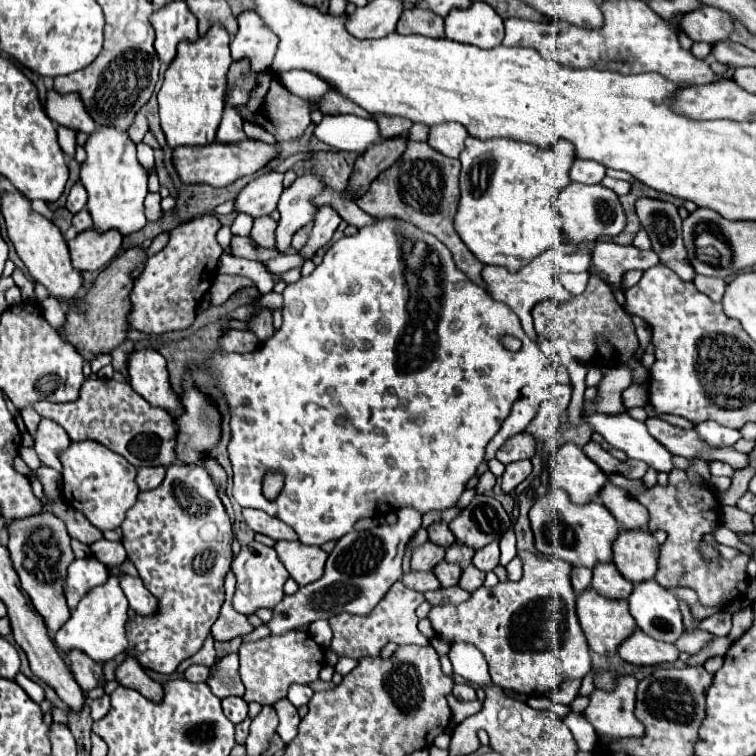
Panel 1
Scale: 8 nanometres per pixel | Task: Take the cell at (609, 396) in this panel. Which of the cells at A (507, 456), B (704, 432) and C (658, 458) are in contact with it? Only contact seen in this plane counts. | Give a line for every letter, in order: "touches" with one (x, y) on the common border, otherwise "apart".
A: apart
B: apart
C: touches (609, 413)

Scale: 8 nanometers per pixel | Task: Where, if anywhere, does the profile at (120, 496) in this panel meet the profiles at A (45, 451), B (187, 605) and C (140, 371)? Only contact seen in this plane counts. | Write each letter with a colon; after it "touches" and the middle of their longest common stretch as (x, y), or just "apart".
A: touches (60, 457)
B: touches (128, 509)
C: apart

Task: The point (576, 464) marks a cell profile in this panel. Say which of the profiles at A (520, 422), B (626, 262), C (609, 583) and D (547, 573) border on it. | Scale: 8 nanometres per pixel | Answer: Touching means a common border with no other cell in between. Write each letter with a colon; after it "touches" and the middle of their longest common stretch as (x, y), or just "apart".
A: apart
B: apart
C: apart
D: apart

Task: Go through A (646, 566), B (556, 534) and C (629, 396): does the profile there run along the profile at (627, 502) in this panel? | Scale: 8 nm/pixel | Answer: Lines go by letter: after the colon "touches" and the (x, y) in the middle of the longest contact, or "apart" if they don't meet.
A: touches (634, 530)
B: touches (610, 513)
C: apart

